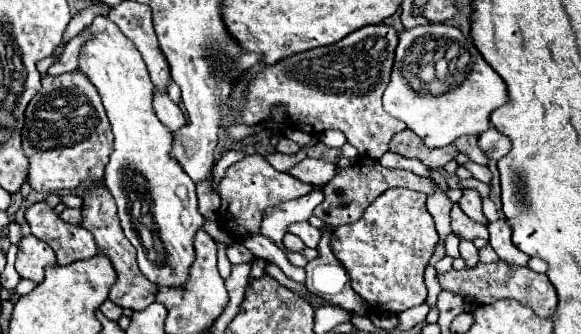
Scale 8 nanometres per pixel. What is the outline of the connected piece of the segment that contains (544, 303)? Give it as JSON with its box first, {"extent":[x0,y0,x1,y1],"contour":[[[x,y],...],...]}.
{"extent":[439,261,557,317],"contour":[[[503,261],[495,263],[479,263],[475,269],[463,269],[463,271],[449,271],[439,275],[439,283],[443,289],[453,291],[461,297],[473,297],[477,299],[479,305],[495,303],[499,299],[515,299],[535,311],[539,317],[551,317],[555,307],[557,307],[557,293],[555,287],[551,285],[549,277],[543,273],[535,273],[529,267],[509,267]]]}

